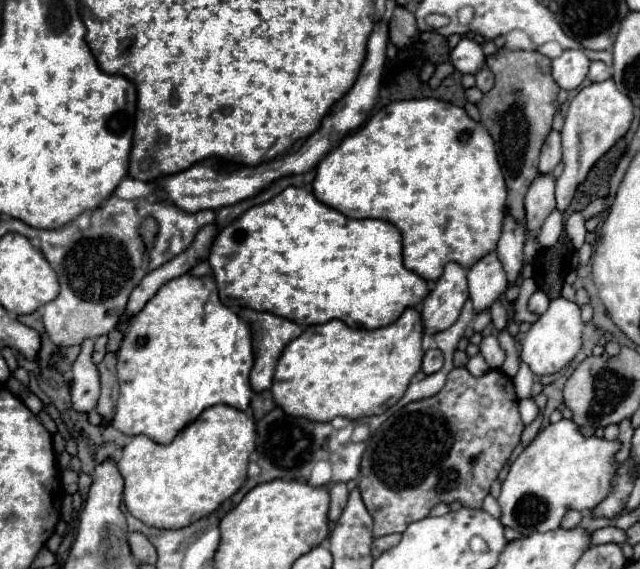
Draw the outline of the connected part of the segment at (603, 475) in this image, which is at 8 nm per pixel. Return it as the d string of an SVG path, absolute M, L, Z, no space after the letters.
M560 419L558 423L548 425L510 465L508 477L502 483L502 493L498 497L502 525L528 537L536 531L544 533L558 529L562 517L570 509L594 509L596 503L612 493L612 479L618 471L614 457L620 447L620 441L582 435L580 427L576 427L576 423L570 419Z

